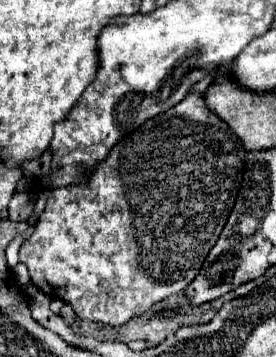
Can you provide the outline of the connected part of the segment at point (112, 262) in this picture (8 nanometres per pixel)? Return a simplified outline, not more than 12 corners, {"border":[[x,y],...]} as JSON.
{"border":[[189,92],[55,188],[19,260],[125,324],[199,274],[245,148]]}

